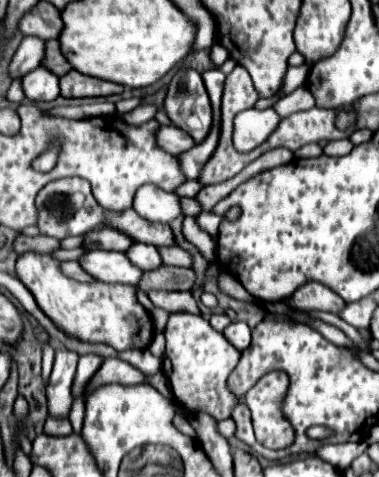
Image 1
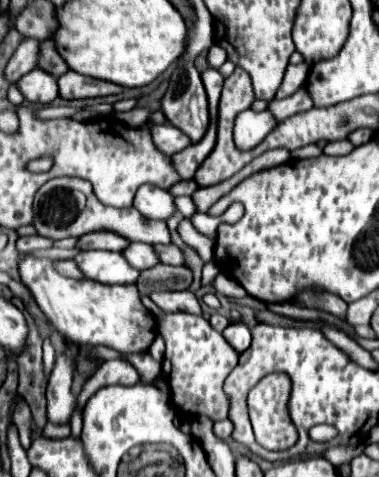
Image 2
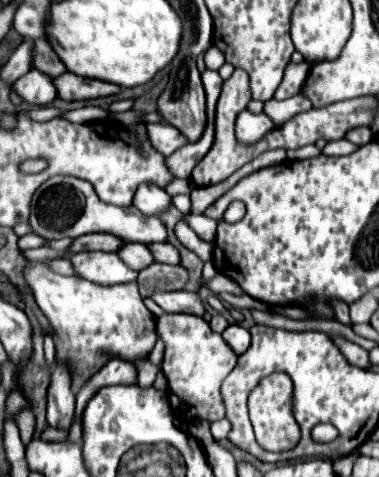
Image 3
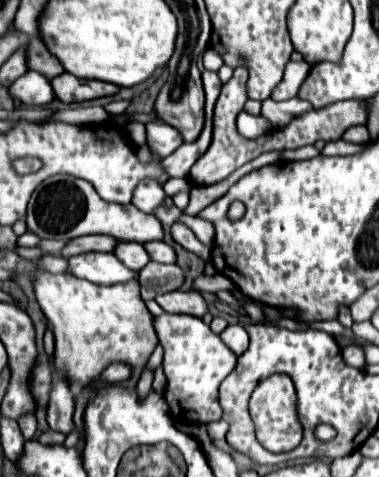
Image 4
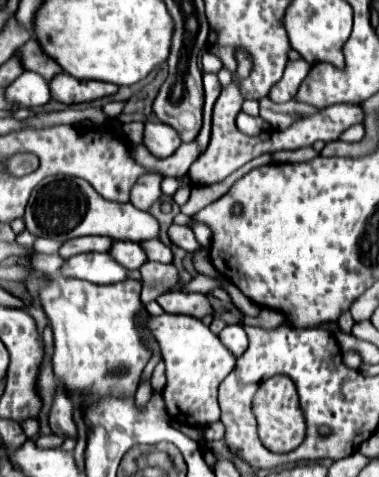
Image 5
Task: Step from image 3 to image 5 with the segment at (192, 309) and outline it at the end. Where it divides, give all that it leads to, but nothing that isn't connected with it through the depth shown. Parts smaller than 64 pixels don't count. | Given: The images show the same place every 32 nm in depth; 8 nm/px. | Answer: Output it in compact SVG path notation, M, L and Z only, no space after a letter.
M180 290L166 292L156 298L156 302L164 308L168 314L188 314L194 318L204 318L206 314L212 314L212 306L204 294L186 294Z

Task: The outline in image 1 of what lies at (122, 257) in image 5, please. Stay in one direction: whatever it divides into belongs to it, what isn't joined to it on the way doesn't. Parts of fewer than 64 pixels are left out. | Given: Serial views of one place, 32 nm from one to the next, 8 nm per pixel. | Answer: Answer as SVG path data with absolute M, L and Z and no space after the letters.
M136 242L136 248L132 248L132 252L126 252L126 256L132 258L132 264L136 264L138 268L144 268L144 270L154 270L154 268L162 266L162 256L160 256L158 248L150 246L150 244Z

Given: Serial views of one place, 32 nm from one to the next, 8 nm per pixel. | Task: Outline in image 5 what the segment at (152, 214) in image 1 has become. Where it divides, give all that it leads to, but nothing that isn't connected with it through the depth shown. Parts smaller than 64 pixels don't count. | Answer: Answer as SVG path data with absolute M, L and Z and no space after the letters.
M144 176L144 180L136 182L136 188L132 188L132 204L144 212L148 212L152 208L152 204L156 204L162 198L162 190L160 190L160 176Z

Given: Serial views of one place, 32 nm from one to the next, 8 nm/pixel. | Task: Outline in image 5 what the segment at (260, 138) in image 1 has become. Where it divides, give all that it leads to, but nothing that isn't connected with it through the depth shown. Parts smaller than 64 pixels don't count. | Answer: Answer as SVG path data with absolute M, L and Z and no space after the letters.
M240 112L240 116L238 116L238 128L240 128L240 132L246 134L246 136L258 136L258 134L264 132L268 126L270 126L270 124L268 124L266 120L262 120L260 116L254 118L254 116L248 116L246 112Z

